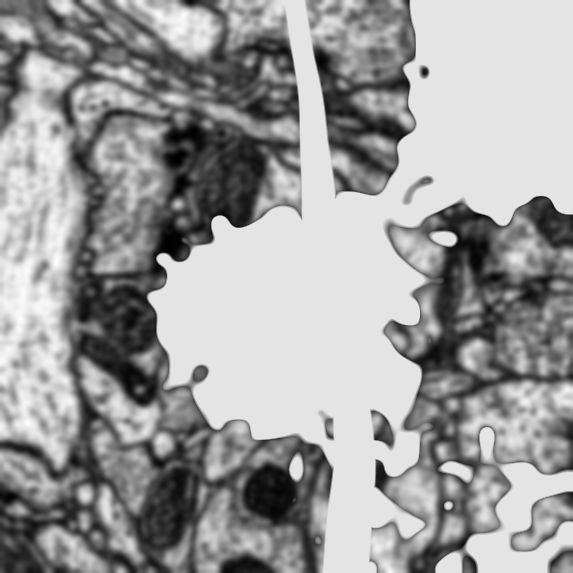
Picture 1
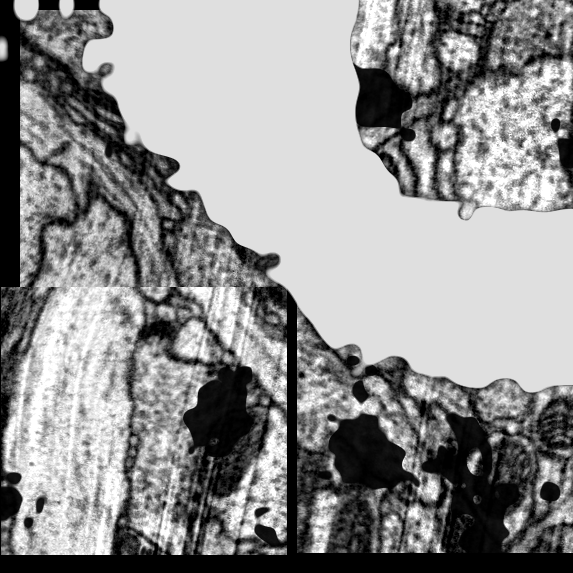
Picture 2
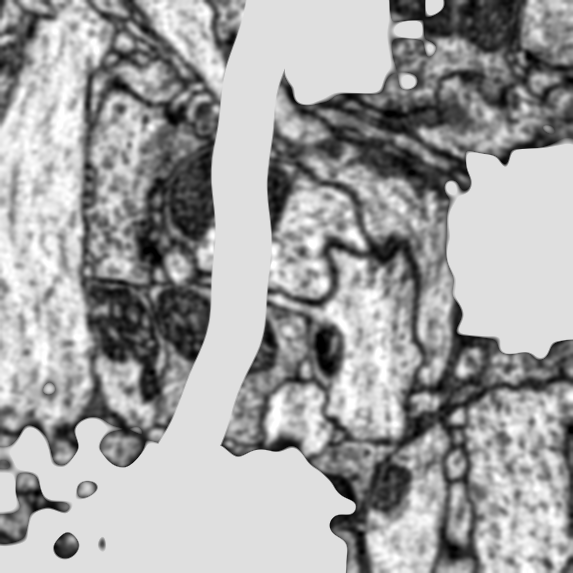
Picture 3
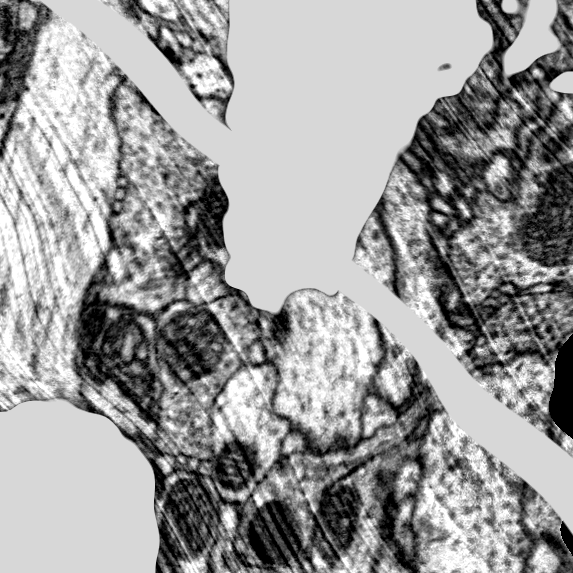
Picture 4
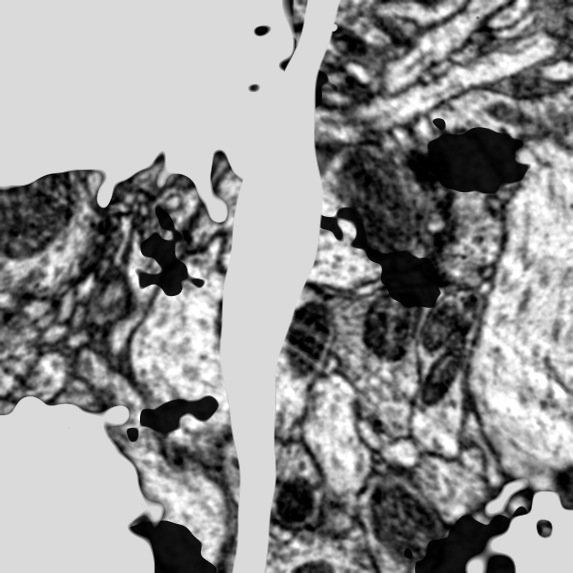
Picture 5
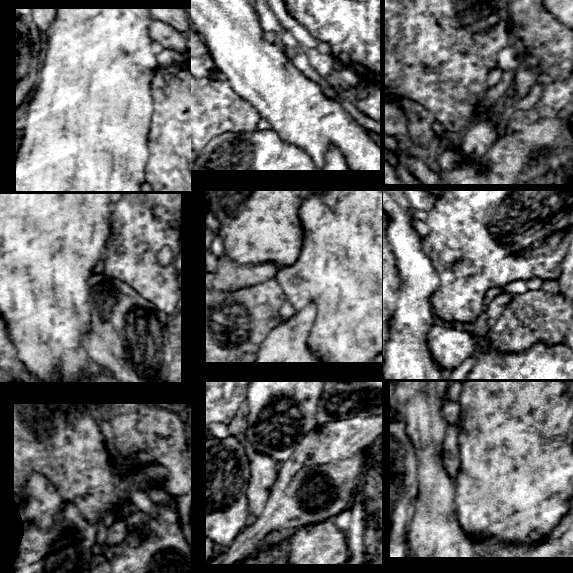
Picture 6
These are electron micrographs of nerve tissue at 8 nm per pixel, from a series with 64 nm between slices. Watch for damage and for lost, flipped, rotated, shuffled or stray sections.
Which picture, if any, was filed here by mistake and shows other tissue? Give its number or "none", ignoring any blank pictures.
none

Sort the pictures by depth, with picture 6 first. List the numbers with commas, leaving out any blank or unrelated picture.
6, 2, 4, 3, 1, 5

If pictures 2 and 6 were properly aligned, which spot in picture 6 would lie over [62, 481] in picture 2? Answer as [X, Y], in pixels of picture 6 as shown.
[38, 225]

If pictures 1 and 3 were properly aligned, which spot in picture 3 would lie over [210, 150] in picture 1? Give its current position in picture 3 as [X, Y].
[183, 150]

